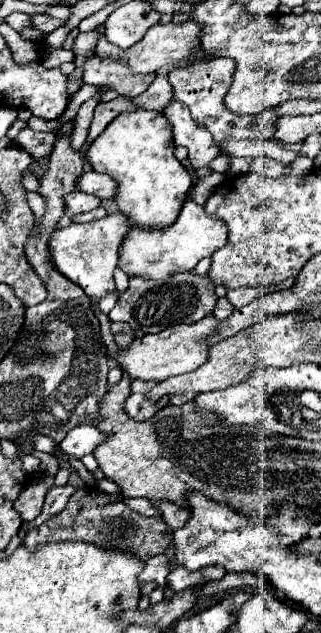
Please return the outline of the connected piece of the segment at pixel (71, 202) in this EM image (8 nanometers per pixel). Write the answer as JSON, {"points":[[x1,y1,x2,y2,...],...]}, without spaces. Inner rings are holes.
{"points":[[76,190,76,192,70,192,70,194,64,196,64,204,66,204,66,210,64,210,64,216,58,220,56,228,70,226,70,224,72,224,72,218,74,218,76,214,90,212,92,208,98,208,98,206,100,206,100,198]]}

